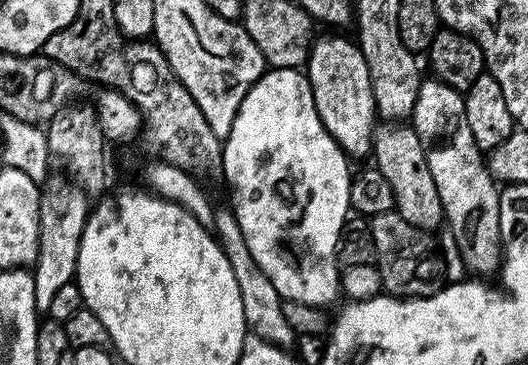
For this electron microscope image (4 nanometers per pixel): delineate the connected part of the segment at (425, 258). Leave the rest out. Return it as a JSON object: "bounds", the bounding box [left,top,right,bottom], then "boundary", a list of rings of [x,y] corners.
{"bounds":[369,211,446,298],"boundary":[[[397,211],[375,214],[369,220],[375,242],[375,265],[381,274],[382,289],[388,295],[408,298],[410,296],[434,296],[445,287],[446,259],[442,249],[433,241],[434,233],[417,228],[401,218]]]}

